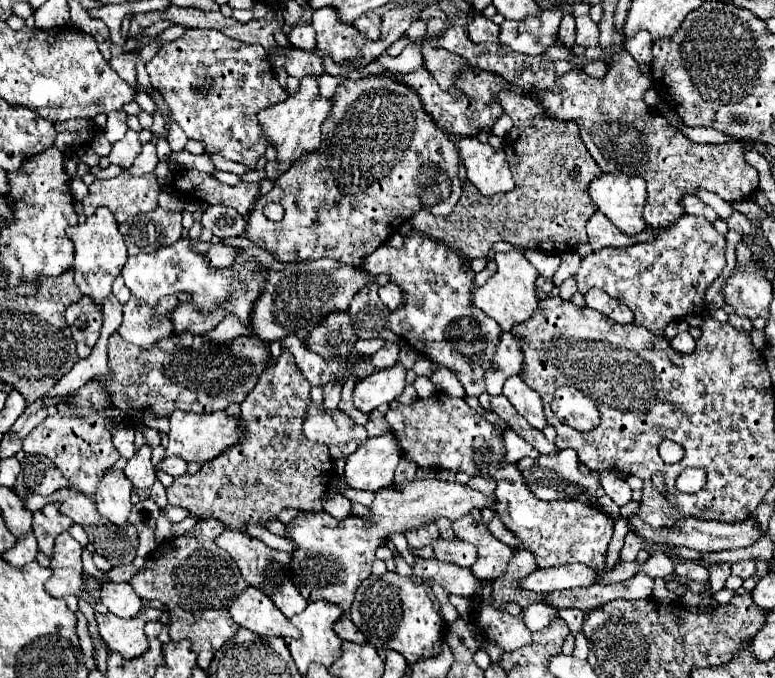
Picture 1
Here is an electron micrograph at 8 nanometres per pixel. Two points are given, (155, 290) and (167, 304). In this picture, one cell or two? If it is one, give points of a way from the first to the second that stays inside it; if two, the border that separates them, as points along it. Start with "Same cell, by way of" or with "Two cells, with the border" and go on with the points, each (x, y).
Two cells, with the border (132, 295), (139, 297), (140, 301), (147, 304), (152, 311), (159, 307), (160, 301), (164, 297), (190, 295), (188, 303)

